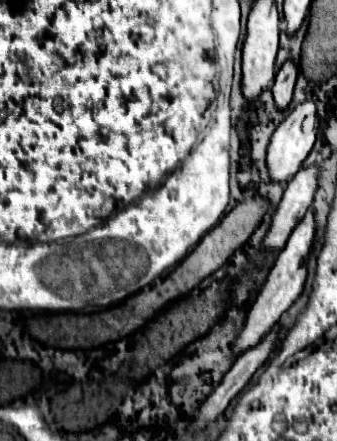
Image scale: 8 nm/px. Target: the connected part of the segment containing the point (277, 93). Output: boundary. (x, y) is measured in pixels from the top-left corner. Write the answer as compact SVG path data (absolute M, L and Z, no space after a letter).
M286 62L278 70L276 82L272 86L272 94L274 94L274 102L276 102L278 110L286 110L288 104L292 102L292 92L294 92L296 76L298 76L298 68L292 62Z

